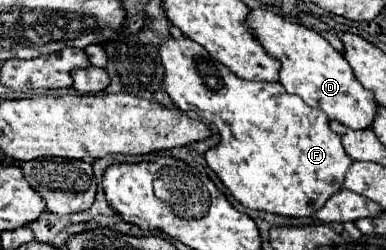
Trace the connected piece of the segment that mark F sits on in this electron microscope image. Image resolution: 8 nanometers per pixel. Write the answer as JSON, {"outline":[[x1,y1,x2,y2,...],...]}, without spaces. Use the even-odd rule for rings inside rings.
{"outline":[[180,37,180,39,166,39,160,49,158,49,158,55,160,55,160,61,164,65,164,79,162,79,162,87,164,91,170,95,170,99,174,101,176,107,180,107,182,111,194,111,200,119,212,123,218,133,220,133,220,141,216,147,208,149,206,151,206,161,208,161,208,167,218,175,218,179,226,185,226,189,244,205,244,207,250,207,250,209,260,209,260,211,266,211,266,213,276,213,276,215,284,215,284,217,310,217,316,209,320,209,326,199,334,193,338,193,342,189,342,183,344,183,344,175,346,171,350,169,352,165,352,159,346,155,342,143,340,143,340,135,330,131,328,127,328,117,320,111,320,109,314,109,314,107,308,107,300,97,296,95,290,95,286,93,286,89,282,89,282,83,266,83,266,81,260,81,260,83,252,83,252,81,246,81,246,79,240,79,236,73,232,73,226,65,218,63,216,59,212,59,206,49,202,49,202,45,190,41,188,37]]}

